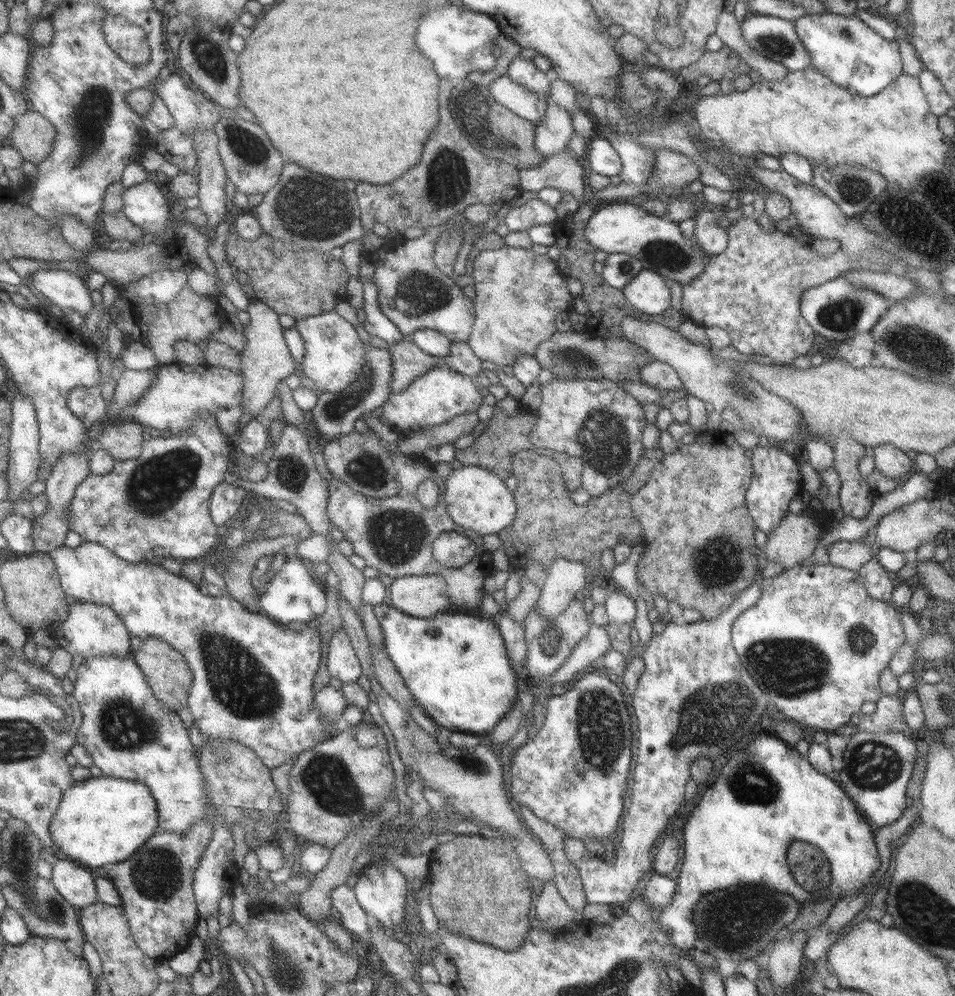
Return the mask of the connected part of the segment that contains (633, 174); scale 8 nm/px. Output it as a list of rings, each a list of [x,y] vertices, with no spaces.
[[[624,132],[611,138],[612,146],[616,151],[621,163],[618,174],[625,185],[644,187],[646,180],[652,173],[655,150],[647,150],[634,142],[632,134]]]

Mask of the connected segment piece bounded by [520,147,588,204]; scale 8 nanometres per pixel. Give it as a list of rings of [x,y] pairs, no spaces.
[[[567,149],[548,157],[539,167],[521,169],[521,189],[539,193],[544,188],[555,188],[558,194],[569,192],[579,204],[587,201],[586,165],[578,165]]]

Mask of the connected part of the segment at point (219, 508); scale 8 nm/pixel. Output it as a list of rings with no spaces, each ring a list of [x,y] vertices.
[[[223,482],[215,490],[210,508],[212,518],[217,526],[228,524],[231,518],[236,518],[241,510],[248,490],[239,483]]]

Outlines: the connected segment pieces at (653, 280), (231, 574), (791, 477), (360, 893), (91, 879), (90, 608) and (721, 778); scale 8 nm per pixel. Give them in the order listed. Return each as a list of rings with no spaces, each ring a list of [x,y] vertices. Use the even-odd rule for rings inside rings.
[[[641,269],[623,288],[622,295],[635,310],[661,315],[671,302],[670,284],[653,269]]]
[[[281,534],[275,538],[262,536],[234,551],[231,561],[219,568],[228,585],[228,594],[242,602],[251,611],[265,613],[258,590],[251,584],[251,574],[259,558],[277,553],[297,556],[300,540]]]
[[[774,443],[764,448],[756,445],[751,453],[749,462],[752,478],[744,495],[744,504],[754,526],[767,535],[782,522],[788,512],[789,501],[800,494],[802,483],[797,470],[798,463],[783,449],[779,450]]]
[[[379,860],[362,872],[358,878],[359,884],[355,892],[361,907],[379,921],[380,927],[385,930],[397,930],[397,926],[405,920],[407,902],[409,902],[409,881],[407,877],[397,870],[388,860]]]
[[[57,860],[51,879],[57,890],[80,912],[99,901],[95,876],[81,864],[77,866],[74,860]]]
[[[75,602],[71,607],[69,618],[61,626],[60,634],[66,639],[66,644],[61,646],[75,656],[79,654],[83,660],[97,656],[127,658],[133,655],[132,634],[122,618],[109,606],[92,602]]]
[[[759,734],[755,738],[755,742],[751,742],[747,748],[743,748],[741,752],[733,754],[729,758],[729,762],[723,766],[721,774],[717,777],[717,780],[710,780],[709,785],[703,795],[697,802],[697,805],[686,814],[686,822],[683,827],[683,863],[681,864],[680,871],[676,879],[676,889],[673,895],[671,904],[661,909],[654,910],[654,918],[658,927],[663,930],[663,934],[667,934],[669,942],[675,946],[675,948],[682,950],[685,953],[690,953],[695,945],[695,924],[693,924],[693,907],[696,902],[704,895],[716,890],[723,890],[729,888],[735,884],[754,884],[755,886],[766,886],[772,888],[777,892],[788,894],[793,897],[793,900],[800,902],[801,905],[805,905],[808,902],[813,902],[815,898],[811,894],[807,894],[803,888],[799,888],[799,884],[793,881],[791,877],[790,868],[786,859],[786,852],[789,844],[793,840],[801,840],[818,846],[824,855],[829,858],[829,864],[831,864],[831,888],[827,888],[827,896],[849,896],[852,892],[855,892],[858,888],[865,886],[870,882],[870,876],[874,876],[879,870],[880,858],[876,849],[875,840],[873,840],[873,832],[869,828],[870,824],[865,822],[863,816],[859,814],[859,810],[856,804],[849,798],[849,795],[842,789],[840,784],[834,782],[830,775],[821,774],[817,772],[810,764],[809,761],[797,753],[794,747],[788,746],[780,738],[773,738],[773,736],[767,736],[767,734]]]

